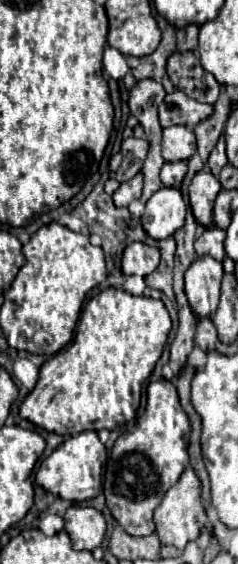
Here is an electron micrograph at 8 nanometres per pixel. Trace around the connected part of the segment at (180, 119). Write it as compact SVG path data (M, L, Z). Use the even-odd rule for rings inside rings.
M176 89L174 93L166 95L158 113L160 113L162 127L184 125L184 127L192 129L194 125L198 125L200 121L204 121L212 115L212 105L192 101L192 97L188 97L186 93Z

